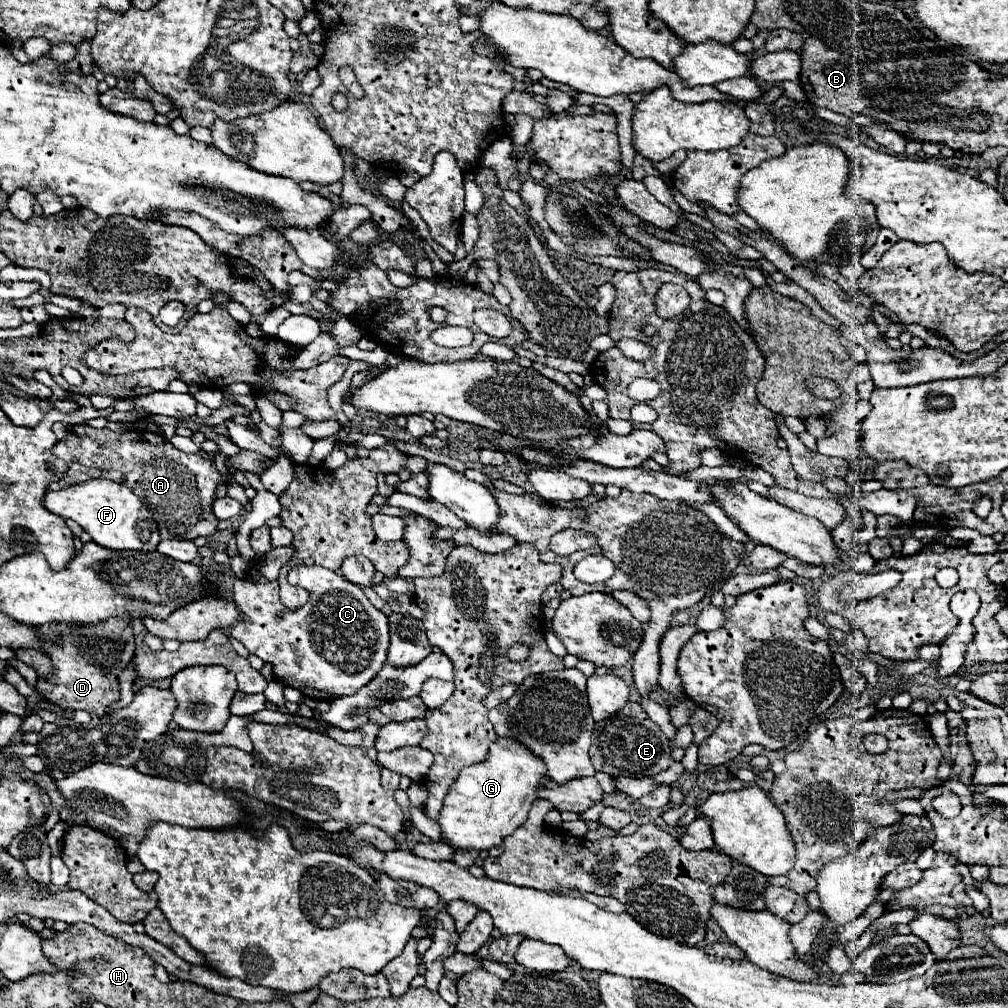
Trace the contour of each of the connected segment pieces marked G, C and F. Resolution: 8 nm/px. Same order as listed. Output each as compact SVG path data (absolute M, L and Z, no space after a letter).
M498 739L494 745L490 745L490 757L482 765L466 767L450 787L444 807L438 815L438 825L442 829L442 837L448 845L454 849L476 849L476 851L488 851L492 847L502 845L502 839L508 837L522 821L526 821L528 809L532 801L536 799L536 787L540 779L546 775L546 767L538 757L534 757L528 749L524 749L522 743L510 741L510 739Z
M258 565L244 579L234 581L234 601L248 621L236 623L230 635L242 641L252 655L272 663L278 681L296 687L302 695L314 699L354 695L386 663L390 641L388 617L368 601L362 587L330 569L296 565L290 569L290 583L310 593L308 603L296 611L280 607L278 581L262 577Z
M98 477L60 491L48 491L44 497L44 507L60 517L74 519L82 529L90 533L92 541L108 549L154 551L160 543L160 531L152 511L142 501L138 501L138 497L126 485L110 479Z

